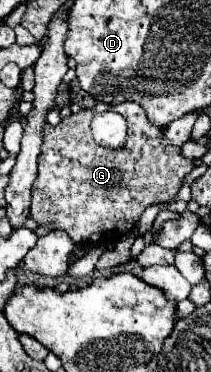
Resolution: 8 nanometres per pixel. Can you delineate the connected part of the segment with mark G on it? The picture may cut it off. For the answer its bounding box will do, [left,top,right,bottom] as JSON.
[32,102,194,244]

